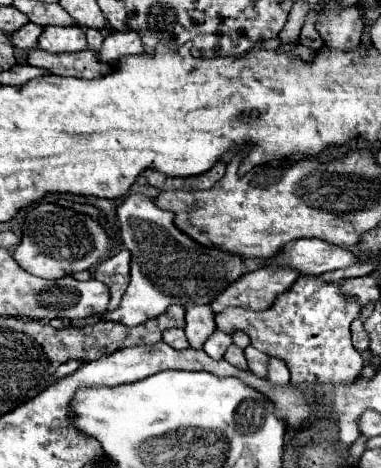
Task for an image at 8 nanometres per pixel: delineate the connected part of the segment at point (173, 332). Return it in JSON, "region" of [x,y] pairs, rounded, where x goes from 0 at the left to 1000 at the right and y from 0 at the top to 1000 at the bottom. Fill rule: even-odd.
{"region":[[[444,701],[433,705],[428,714],[428,731],[438,731],[449,744],[465,744],[465,748],[480,748],[480,744],[496,744],[491,735],[491,718],[475,701]]]}

